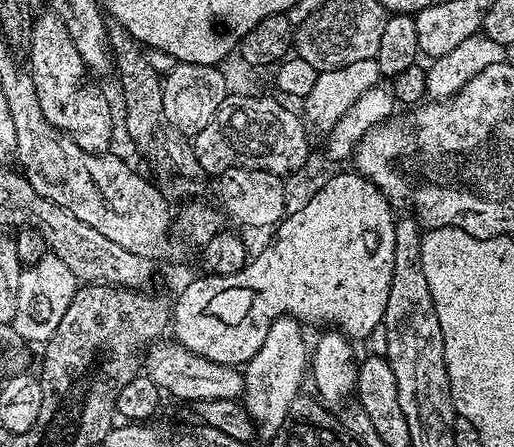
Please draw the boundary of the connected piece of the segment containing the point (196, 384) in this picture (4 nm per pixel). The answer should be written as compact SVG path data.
M171 339L160 340L146 350L145 373L155 380L159 390L166 396L168 393L179 401L234 401L243 395L243 374L236 366L213 363Z

